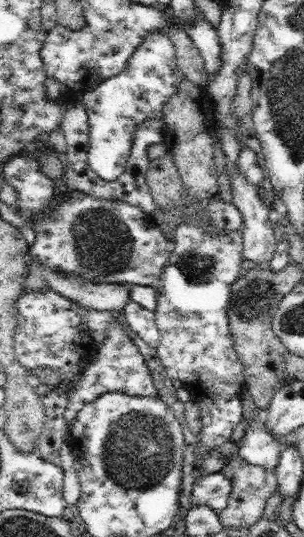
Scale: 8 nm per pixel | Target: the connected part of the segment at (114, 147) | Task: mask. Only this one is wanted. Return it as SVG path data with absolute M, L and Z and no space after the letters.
M158 32L145 38L118 75L83 94L82 104L89 119L86 159L103 180L115 180L125 172L135 130L143 120L162 118L166 103L178 92L177 86L183 78L183 71L177 68L173 42L166 32Z

